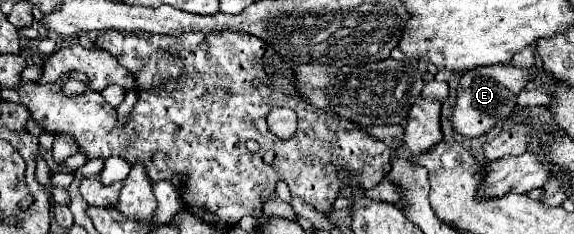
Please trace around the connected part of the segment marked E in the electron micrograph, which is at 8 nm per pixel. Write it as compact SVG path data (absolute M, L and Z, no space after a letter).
M489 65L465 71L459 89L457 105L453 109L453 127L465 137L479 137L489 131L499 119L507 117L515 109L515 97L529 83L529 71L511 65Z

